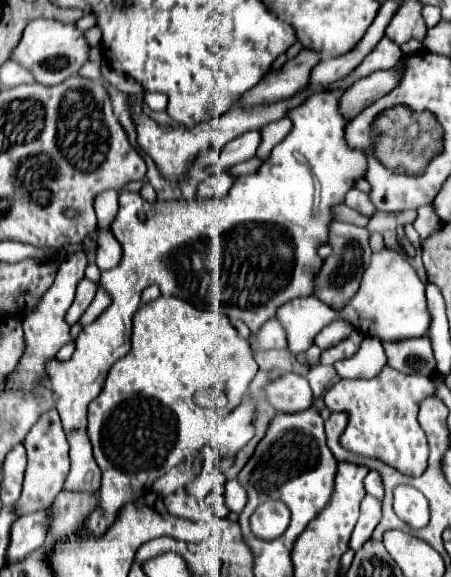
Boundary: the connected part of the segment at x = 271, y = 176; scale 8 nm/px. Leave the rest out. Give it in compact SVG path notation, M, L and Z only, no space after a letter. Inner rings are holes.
M316 92L304 104L288 110L292 120L290 134L272 150L270 158L248 176L240 176L230 192L220 200L172 200L146 202L138 192L120 192L120 210L110 224L114 238L122 246L122 260L116 268L102 272L100 286L108 292L112 304L76 338L76 350L70 360L60 362L52 358L46 362L52 388L58 392L56 410L62 418L64 430L86 426L86 408L100 394L110 366L128 354L132 334L132 314L140 304L140 292L148 284L156 284L162 294L182 298L192 306L210 308L214 304L230 320L242 320L256 332L266 320L274 318L278 306L284 302L308 296L314 292L314 274L322 266L316 254L320 244L326 244L328 222L332 220L330 206L340 204L344 194L352 188L356 178L366 172L366 156L362 150L350 150L344 142L346 120L338 114L338 92ZM320 182L322 200L319 212L314 214L314 186Z

